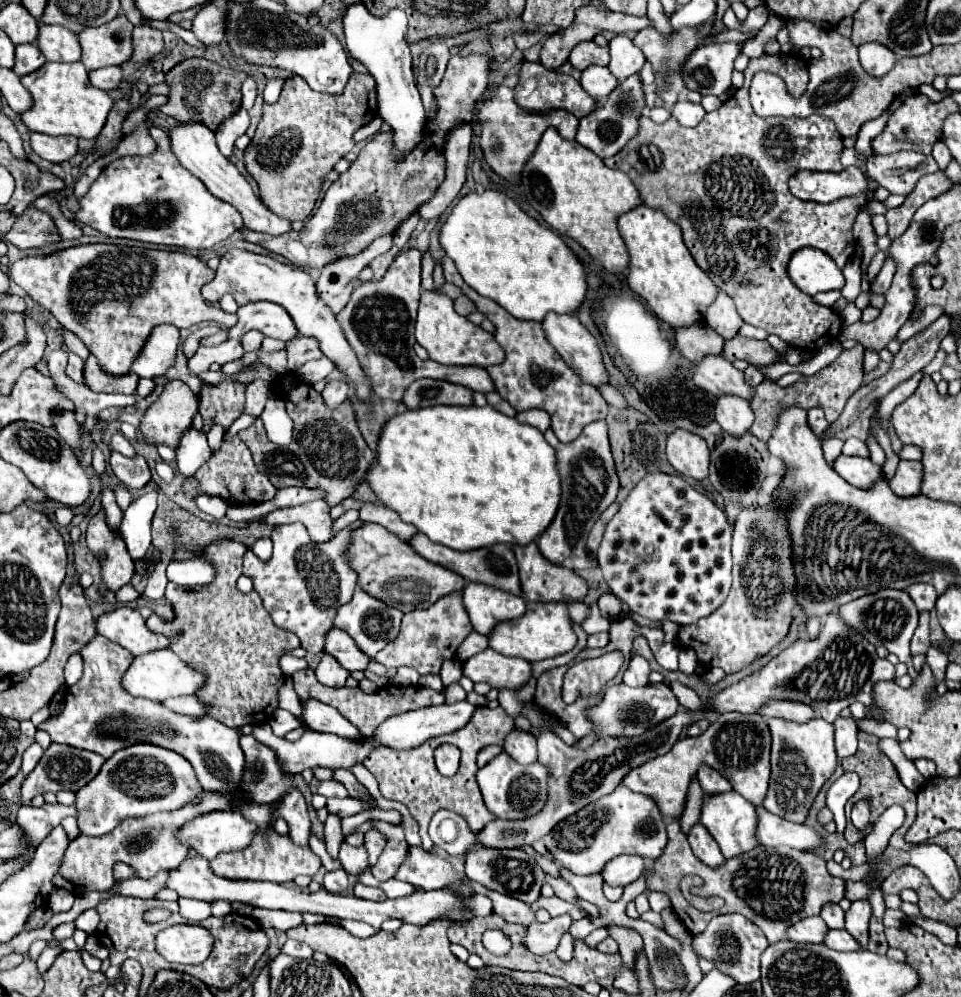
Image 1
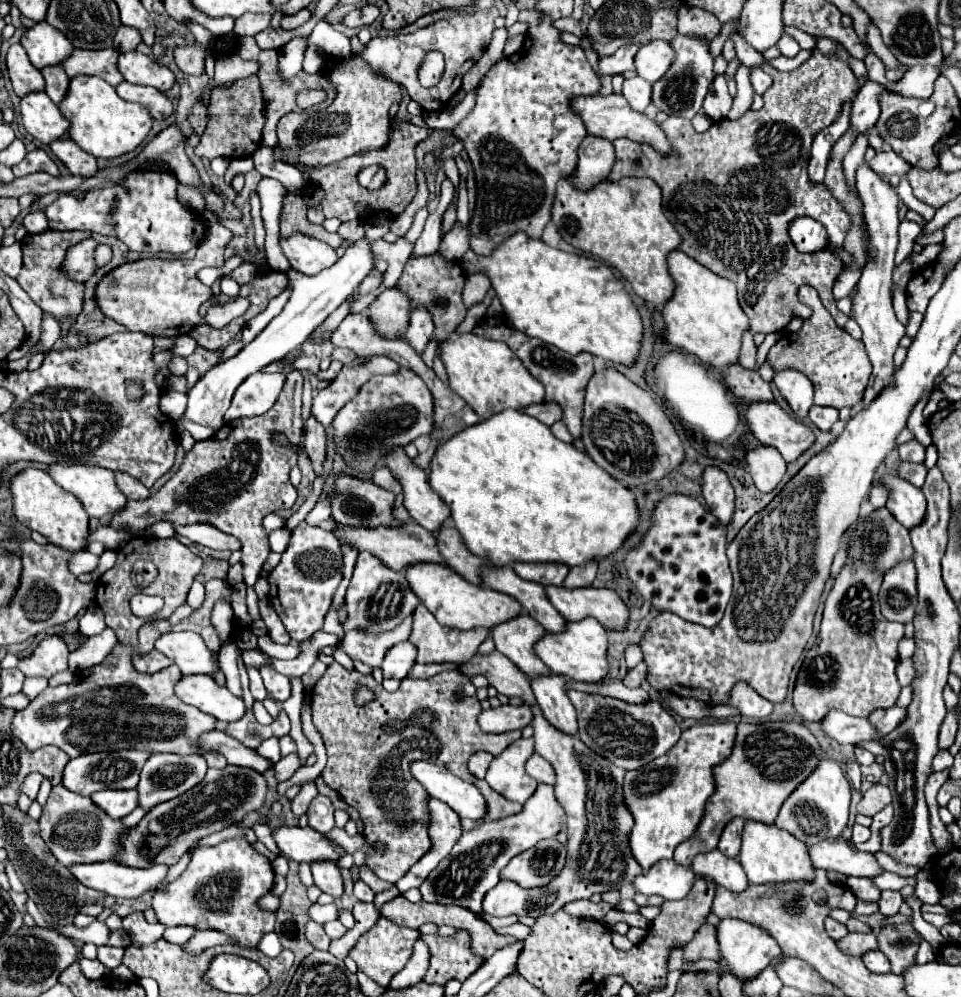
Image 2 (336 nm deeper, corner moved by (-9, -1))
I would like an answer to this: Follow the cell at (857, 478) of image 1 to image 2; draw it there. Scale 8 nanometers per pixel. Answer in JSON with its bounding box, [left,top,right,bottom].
[882,476,926,530]

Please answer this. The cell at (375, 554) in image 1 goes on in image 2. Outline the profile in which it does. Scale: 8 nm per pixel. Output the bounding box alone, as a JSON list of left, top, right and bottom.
[406,564,522,630]

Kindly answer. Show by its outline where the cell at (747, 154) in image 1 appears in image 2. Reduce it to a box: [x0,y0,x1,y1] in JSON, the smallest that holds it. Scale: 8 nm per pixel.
[606,50,860,334]

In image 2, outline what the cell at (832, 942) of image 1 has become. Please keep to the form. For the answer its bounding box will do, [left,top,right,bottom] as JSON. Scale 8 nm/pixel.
[862,950,890,974]

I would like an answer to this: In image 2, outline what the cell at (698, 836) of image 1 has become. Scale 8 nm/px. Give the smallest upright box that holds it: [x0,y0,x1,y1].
[692,850,748,892]

